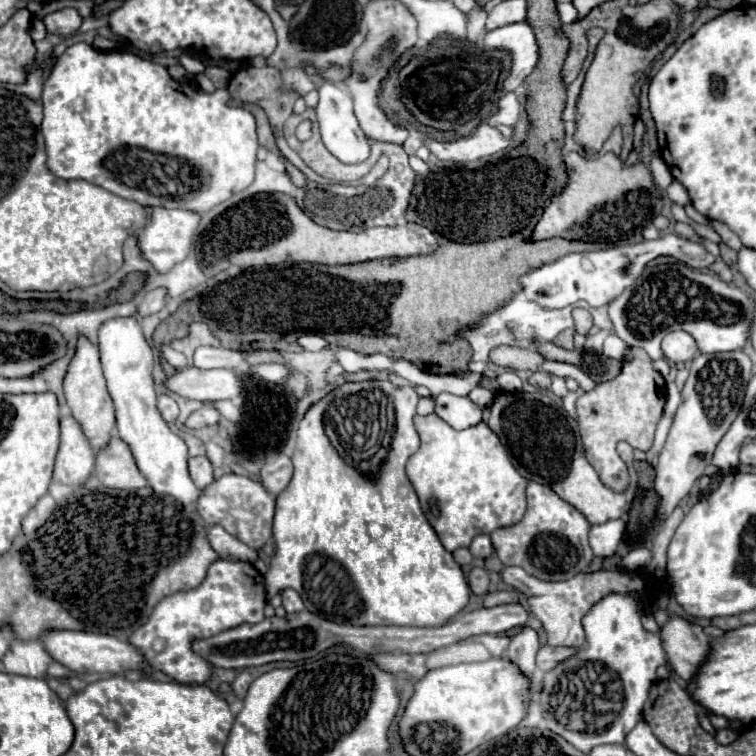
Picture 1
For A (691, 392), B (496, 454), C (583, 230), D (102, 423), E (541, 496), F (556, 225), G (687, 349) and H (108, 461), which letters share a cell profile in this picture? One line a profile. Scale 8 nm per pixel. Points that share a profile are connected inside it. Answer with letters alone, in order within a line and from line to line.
A
B
C F
D
E
G
H

